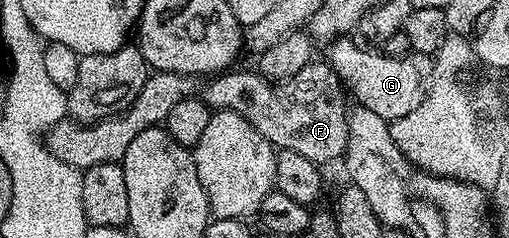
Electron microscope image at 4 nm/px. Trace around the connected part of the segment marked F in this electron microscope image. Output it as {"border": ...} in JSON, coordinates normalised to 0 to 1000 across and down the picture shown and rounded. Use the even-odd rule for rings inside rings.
{"border":[[[644,265],[603,273],[578,315],[578,332],[540,349],[503,298],[460,303],[430,303],[397,374],[401,429],[418,466],[442,458],[475,483],[544,630],[585,634],[619,693],[637,702],[642,676],[666,681],[676,660],[684,597],[686,412],[678,357]]]}

